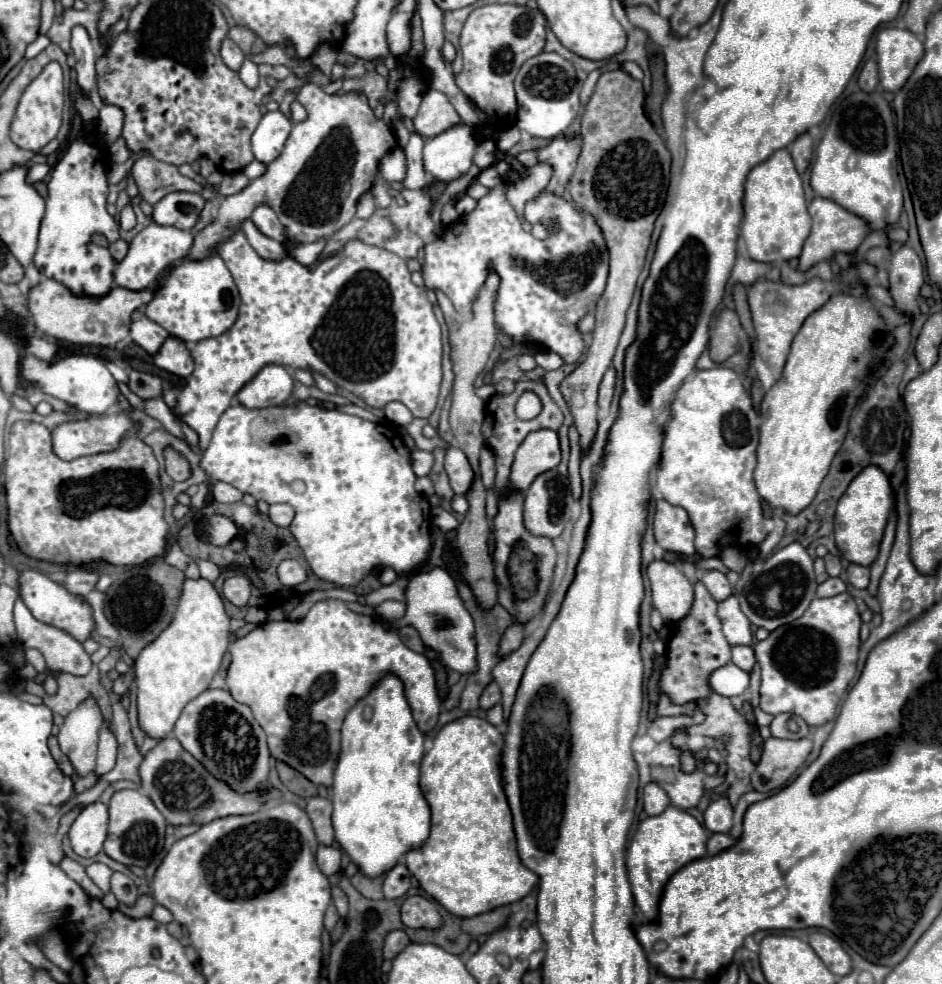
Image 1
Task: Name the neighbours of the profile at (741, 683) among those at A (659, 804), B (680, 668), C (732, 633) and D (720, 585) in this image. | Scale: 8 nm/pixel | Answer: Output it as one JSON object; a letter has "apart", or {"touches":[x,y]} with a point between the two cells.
{"A":"apart","B":{"touches":[713,672]},"C":"apart","D":"apart"}

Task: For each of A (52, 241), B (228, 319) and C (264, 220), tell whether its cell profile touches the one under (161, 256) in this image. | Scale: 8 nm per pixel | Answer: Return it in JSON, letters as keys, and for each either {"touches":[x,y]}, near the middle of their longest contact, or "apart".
{"A":{"touches":[113,273]},"B":{"touches":[176,262]},"C":"apart"}

